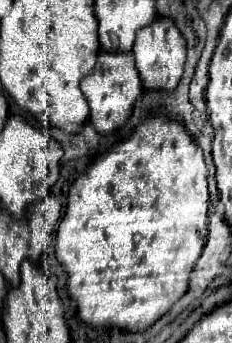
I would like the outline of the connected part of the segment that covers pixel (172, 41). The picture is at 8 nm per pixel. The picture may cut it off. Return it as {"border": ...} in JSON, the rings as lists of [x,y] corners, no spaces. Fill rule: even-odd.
{"border":[[[158,17],[158,21],[144,27],[144,31],[138,33],[138,39],[136,39],[132,51],[136,55],[138,75],[146,89],[172,91],[178,85],[178,81],[182,77],[184,59],[186,59],[186,39],[182,39],[182,33],[178,31],[178,25],[174,23],[174,19]]]}

